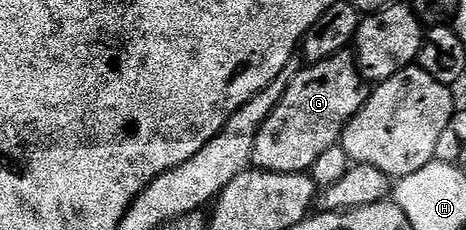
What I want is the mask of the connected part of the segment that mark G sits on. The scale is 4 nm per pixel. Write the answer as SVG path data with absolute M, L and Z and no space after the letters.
M350 55L331 56L316 64L307 64L294 77L288 79L285 94L277 106L265 118L265 122L255 131L255 138L249 153L249 164L260 172L307 172L313 162L325 154L325 150L336 147L341 129L358 112L365 99L365 81Z

